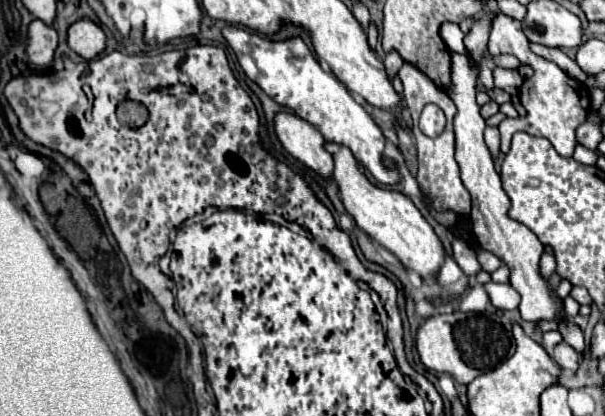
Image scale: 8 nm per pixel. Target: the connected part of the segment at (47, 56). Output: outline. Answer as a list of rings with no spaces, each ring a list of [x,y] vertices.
[[[34,19],[28,29],[28,49],[26,49],[30,63],[38,67],[48,67],[54,59],[56,47],[58,47],[58,33],[52,27],[44,25],[42,21]]]

